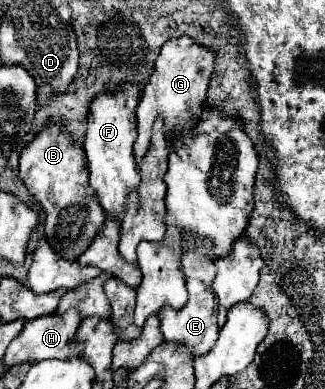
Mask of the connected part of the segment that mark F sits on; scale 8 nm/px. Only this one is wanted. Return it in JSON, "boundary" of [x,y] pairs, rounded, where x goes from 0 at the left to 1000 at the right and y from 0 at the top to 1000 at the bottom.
{"boundary":[[[388,213],[388,224],[369,224],[351,244],[302,244],[277,270],[271,337],[258,357],[277,481],[289,486],[320,548],[345,563],[382,553],[400,496],[418,491],[418,481],[431,476],[431,445],[406,398],[406,373],[418,362],[418,270],[431,260],[425,249],[431,229],[412,219],[400,224],[400,213]]]}

